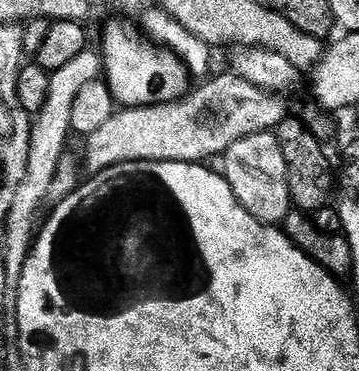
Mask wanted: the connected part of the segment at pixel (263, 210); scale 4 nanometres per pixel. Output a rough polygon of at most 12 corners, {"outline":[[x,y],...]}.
{"outline":[[271,131],[234,141],[222,174],[259,223],[294,207],[285,144]]}

